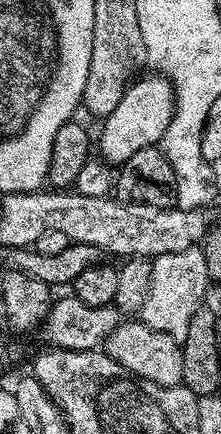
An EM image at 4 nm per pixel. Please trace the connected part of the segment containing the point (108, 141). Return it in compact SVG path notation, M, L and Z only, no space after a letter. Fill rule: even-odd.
M160 75L142 76L130 85L119 99L115 111L103 119L100 156L114 167L120 167L137 151L151 148L160 142L161 136L173 118L173 87Z

